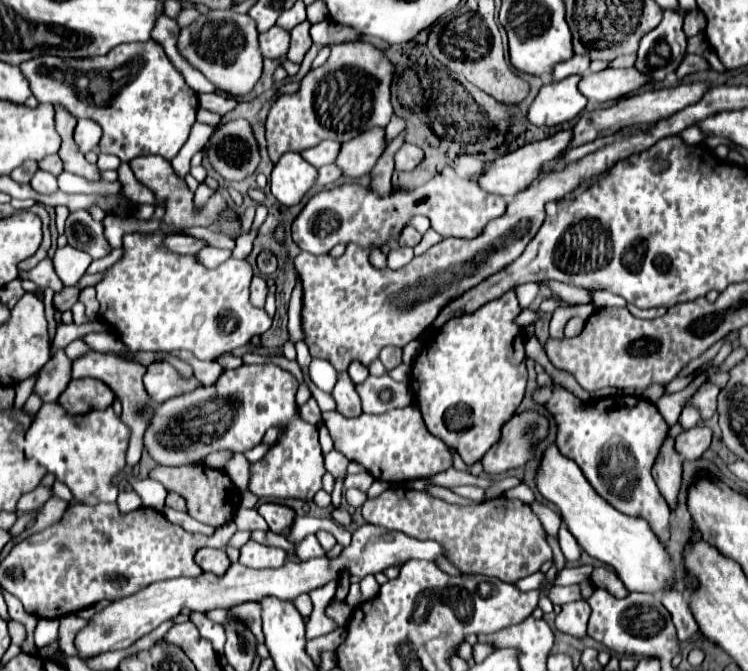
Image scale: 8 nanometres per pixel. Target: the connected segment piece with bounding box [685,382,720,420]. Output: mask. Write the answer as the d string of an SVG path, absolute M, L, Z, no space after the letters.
M704 382L702 388L687 401L685 406L696 407L702 412L702 420L706 420L716 412L716 396L718 396L718 392L720 392L718 386L710 384L710 382Z

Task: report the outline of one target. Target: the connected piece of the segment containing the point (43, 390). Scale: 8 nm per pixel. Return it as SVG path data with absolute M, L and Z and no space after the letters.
M56 350L54 356L46 362L46 366L38 372L34 392L40 394L44 402L56 402L70 384L70 380L72 380L72 360L64 354L64 350Z

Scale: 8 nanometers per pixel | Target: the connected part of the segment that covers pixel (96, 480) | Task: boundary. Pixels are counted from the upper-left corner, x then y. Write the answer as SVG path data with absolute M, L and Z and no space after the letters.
M44 404L26 432L26 450L48 472L56 474L56 478L72 490L76 500L84 504L116 502L118 488L112 486L112 478L126 464L128 438L128 426L124 426L112 408L72 416L60 404Z

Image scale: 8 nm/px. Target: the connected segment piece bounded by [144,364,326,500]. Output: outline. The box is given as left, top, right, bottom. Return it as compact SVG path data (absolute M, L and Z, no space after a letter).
M242 364L236 370L226 370L214 386L200 386L194 392L160 404L144 432L144 450L162 466L192 466L200 464L216 450L246 452L260 444L268 428L280 426L284 434L278 444L252 466L250 492L260 498L312 500L314 494L322 490L326 468L316 426L298 416L298 406L294 402L296 390L296 378L274 364Z

